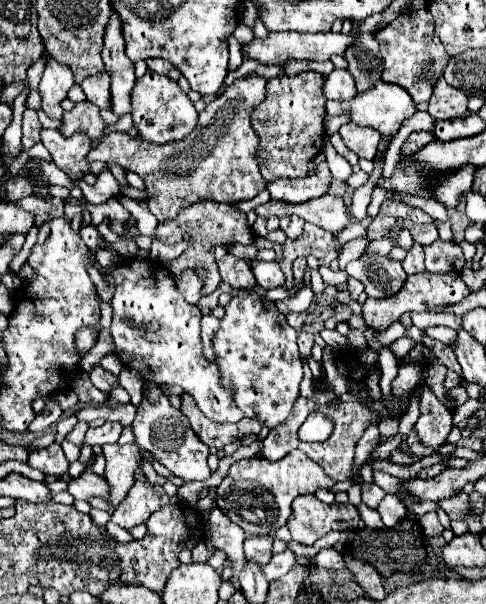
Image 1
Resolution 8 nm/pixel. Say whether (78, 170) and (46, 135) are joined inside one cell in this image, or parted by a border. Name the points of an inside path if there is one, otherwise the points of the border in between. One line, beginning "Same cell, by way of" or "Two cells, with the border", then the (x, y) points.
Same cell, by way of (59, 141)

